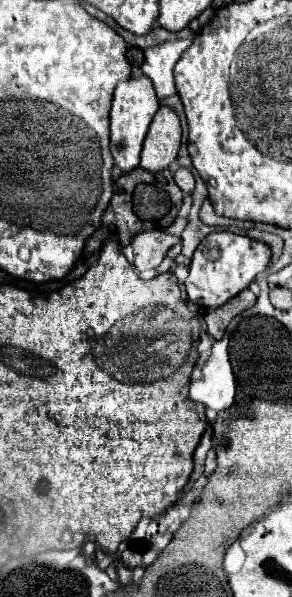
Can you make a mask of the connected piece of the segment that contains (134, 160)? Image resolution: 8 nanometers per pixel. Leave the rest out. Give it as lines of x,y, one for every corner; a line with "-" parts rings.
131,74
127,80
121,80
115,88
113,94
113,104
111,104
111,154
115,160
115,166
119,166
123,172
133,170
139,166
139,152
143,138
149,130
149,124
159,110
159,100
155,96
155,90
151,88
151,80
143,74

